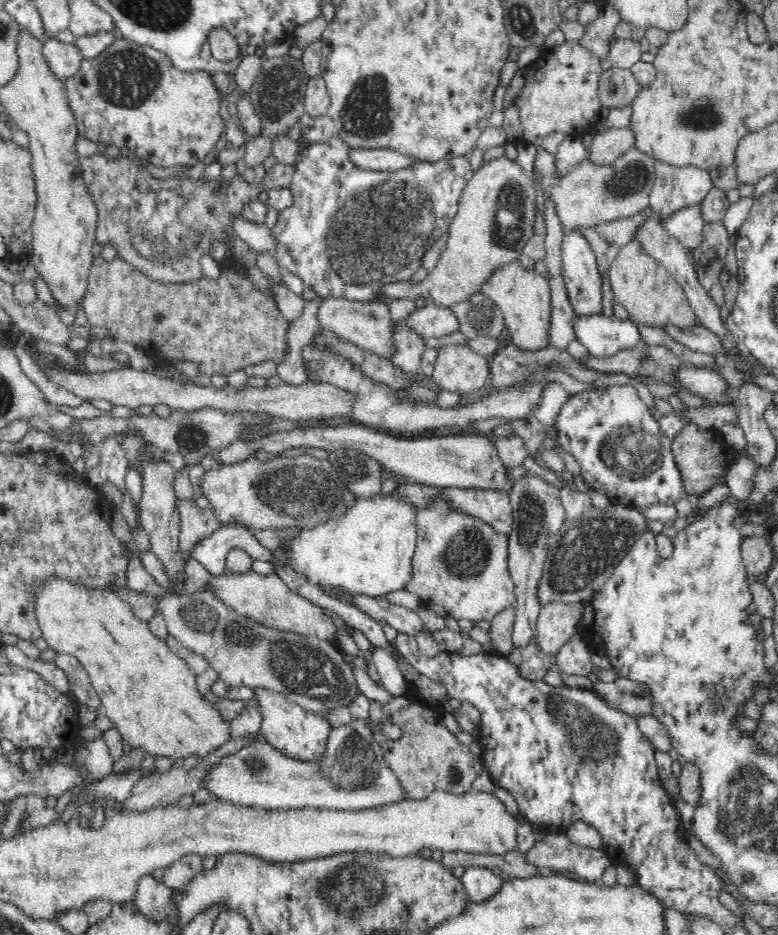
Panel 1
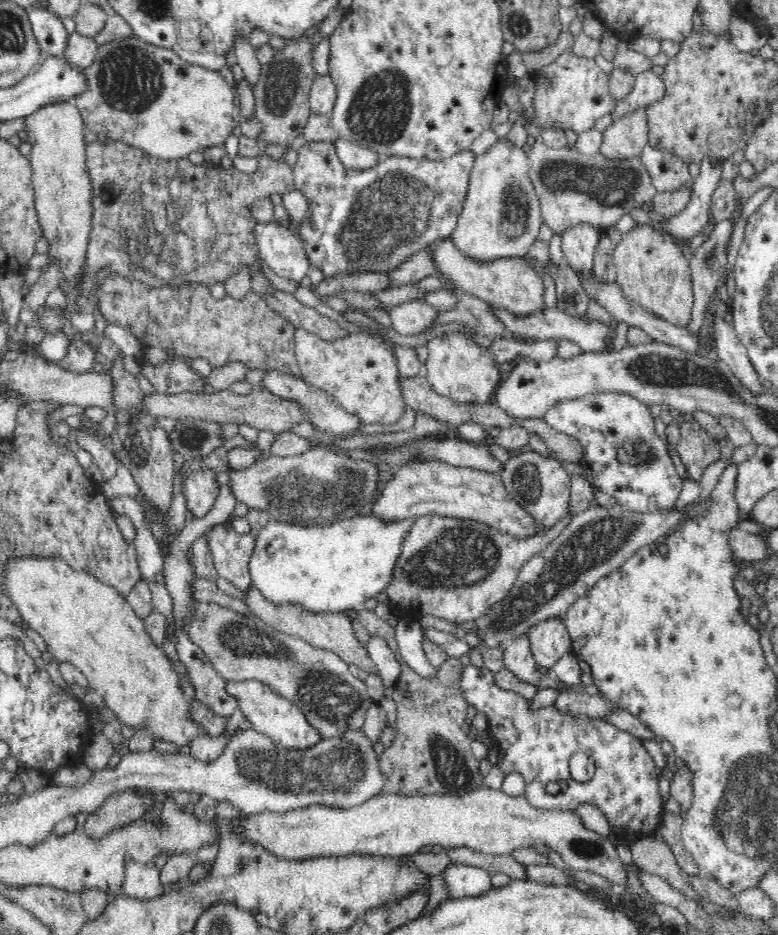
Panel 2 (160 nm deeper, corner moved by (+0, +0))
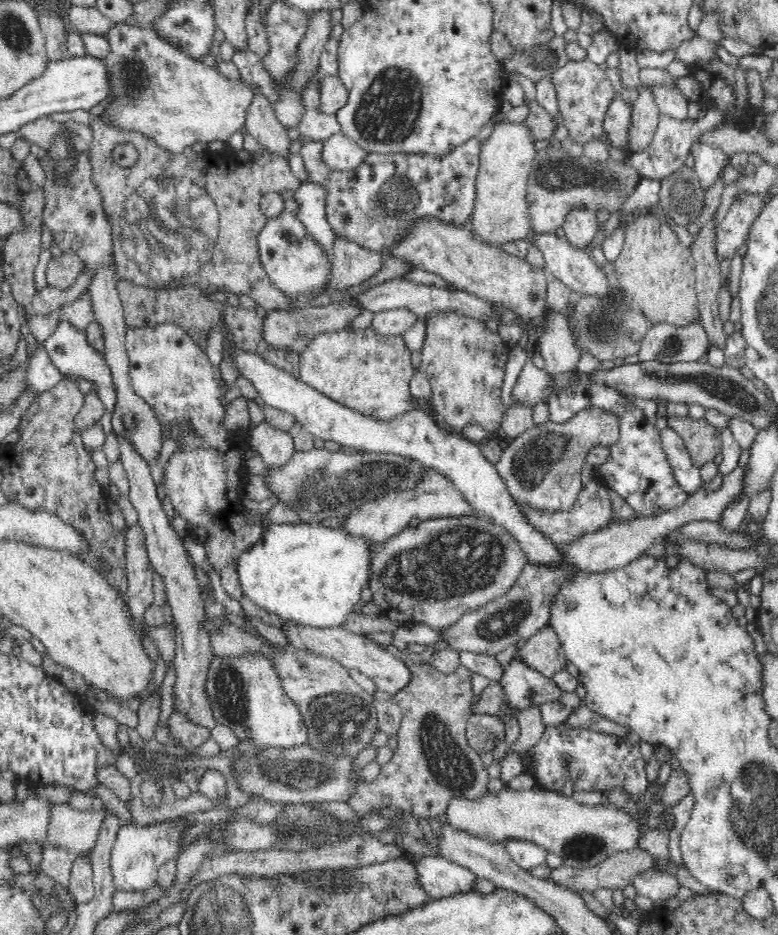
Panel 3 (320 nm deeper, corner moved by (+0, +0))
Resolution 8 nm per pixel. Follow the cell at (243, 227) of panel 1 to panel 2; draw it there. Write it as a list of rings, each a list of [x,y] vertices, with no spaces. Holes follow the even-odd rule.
[[[292,219],[258,223],[255,237],[260,259],[283,279],[300,283],[312,269],[305,242]]]

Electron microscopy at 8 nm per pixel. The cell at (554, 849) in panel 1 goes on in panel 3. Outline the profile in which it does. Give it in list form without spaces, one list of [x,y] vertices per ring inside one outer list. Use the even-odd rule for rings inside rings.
[[[506,838],[506,840],[502,840],[502,844],[519,868],[530,871],[547,864],[547,856],[550,852],[535,842]]]

